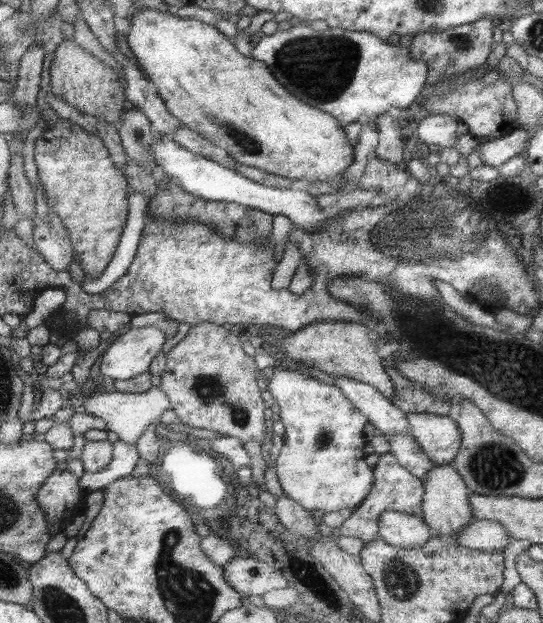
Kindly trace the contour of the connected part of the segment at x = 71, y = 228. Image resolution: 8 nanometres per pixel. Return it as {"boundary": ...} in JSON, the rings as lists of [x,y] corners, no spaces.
{"boundary":[[[60,117],[35,140],[33,160],[46,204],[67,231],[75,262],[85,278],[99,278],[114,255],[123,232],[131,186],[115,167],[101,139]]]}

